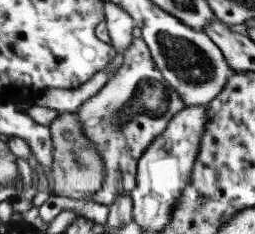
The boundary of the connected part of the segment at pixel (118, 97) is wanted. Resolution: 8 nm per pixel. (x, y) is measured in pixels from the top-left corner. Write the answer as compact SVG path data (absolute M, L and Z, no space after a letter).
M134 38L133 43L124 53L123 63L117 74L113 75L106 84L94 95L85 101L76 111L80 115L80 120L84 132L91 141L97 144L97 149L101 152L105 162L106 180L104 188L93 196L93 202L110 207L126 193L133 193L138 187L138 161L141 160L146 149L162 135L169 127L168 123L175 117L175 114L186 108L182 94L175 91L163 76L157 66L148 43L142 38Z

